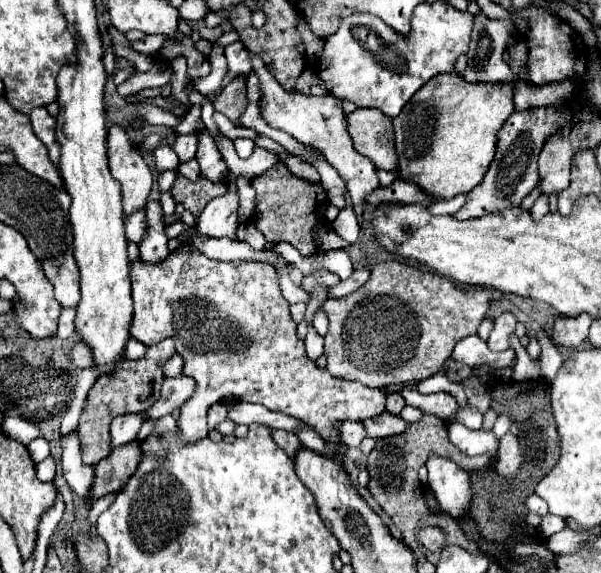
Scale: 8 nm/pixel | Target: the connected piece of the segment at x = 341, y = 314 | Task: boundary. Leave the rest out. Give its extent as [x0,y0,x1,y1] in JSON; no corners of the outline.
[323,261,493,387]

